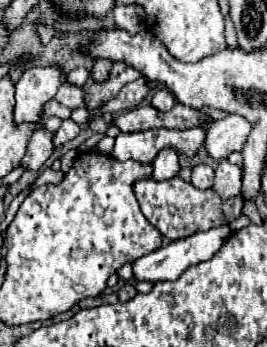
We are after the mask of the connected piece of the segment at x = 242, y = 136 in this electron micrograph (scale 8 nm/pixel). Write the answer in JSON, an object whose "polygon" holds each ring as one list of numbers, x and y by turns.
{"polygon":[[229,115,225,119,213,121,207,127,207,137,205,137,205,149,209,157,221,161,227,159,229,153,241,151,243,145,247,143,249,131,251,125,241,115]]}

